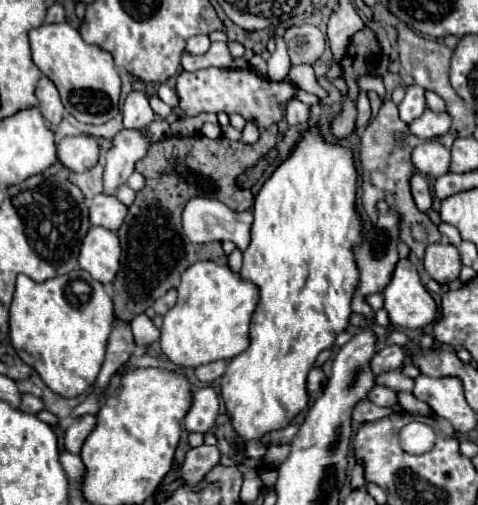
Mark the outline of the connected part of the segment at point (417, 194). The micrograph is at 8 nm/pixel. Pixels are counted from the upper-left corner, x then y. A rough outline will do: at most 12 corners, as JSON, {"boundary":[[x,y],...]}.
{"boundary":[[411,176],[411,194],[421,212],[429,210],[433,196],[425,176]]}

